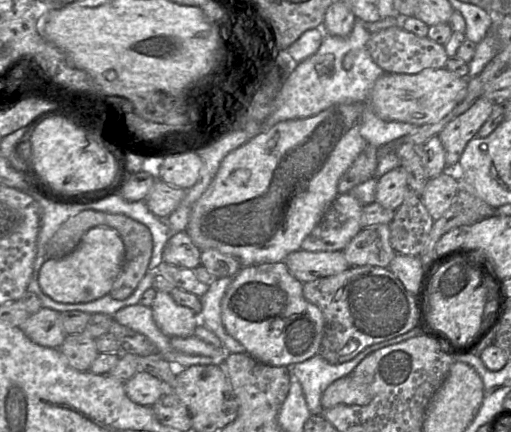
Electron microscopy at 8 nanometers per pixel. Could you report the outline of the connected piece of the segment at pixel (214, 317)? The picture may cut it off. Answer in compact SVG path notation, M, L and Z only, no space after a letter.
M222 277L209 285L208 291L200 297L202 310L199 320L221 340L226 352L237 354L245 353L245 347L225 330L221 310L222 299L232 281L233 277Z

